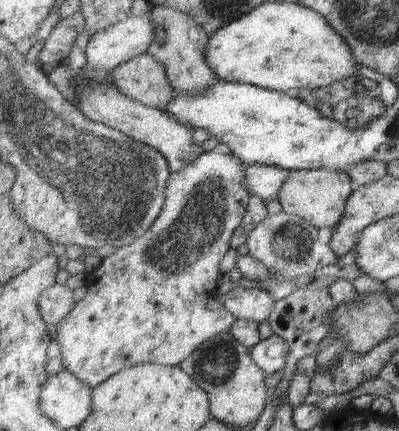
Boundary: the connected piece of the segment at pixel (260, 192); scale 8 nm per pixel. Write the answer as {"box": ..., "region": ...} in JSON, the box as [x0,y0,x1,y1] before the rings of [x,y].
{"box":[244,164,291,203],"region":[[[244,164],[244,169],[248,192],[264,203],[278,201],[284,182],[291,177],[290,170],[273,165]]]}

